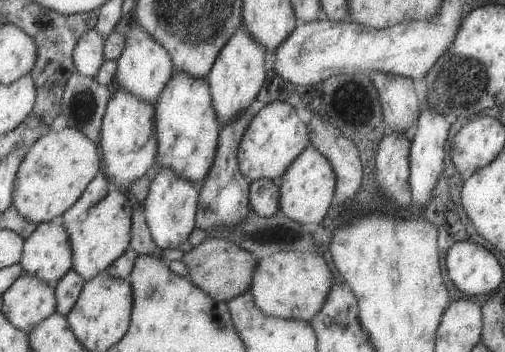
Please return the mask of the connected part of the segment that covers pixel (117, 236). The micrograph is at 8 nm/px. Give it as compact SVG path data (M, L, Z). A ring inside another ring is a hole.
M101 172L87 184L75 204L61 214L62 226L71 246L71 269L79 274L83 282L106 270L127 250L132 214L130 195L109 184Z

